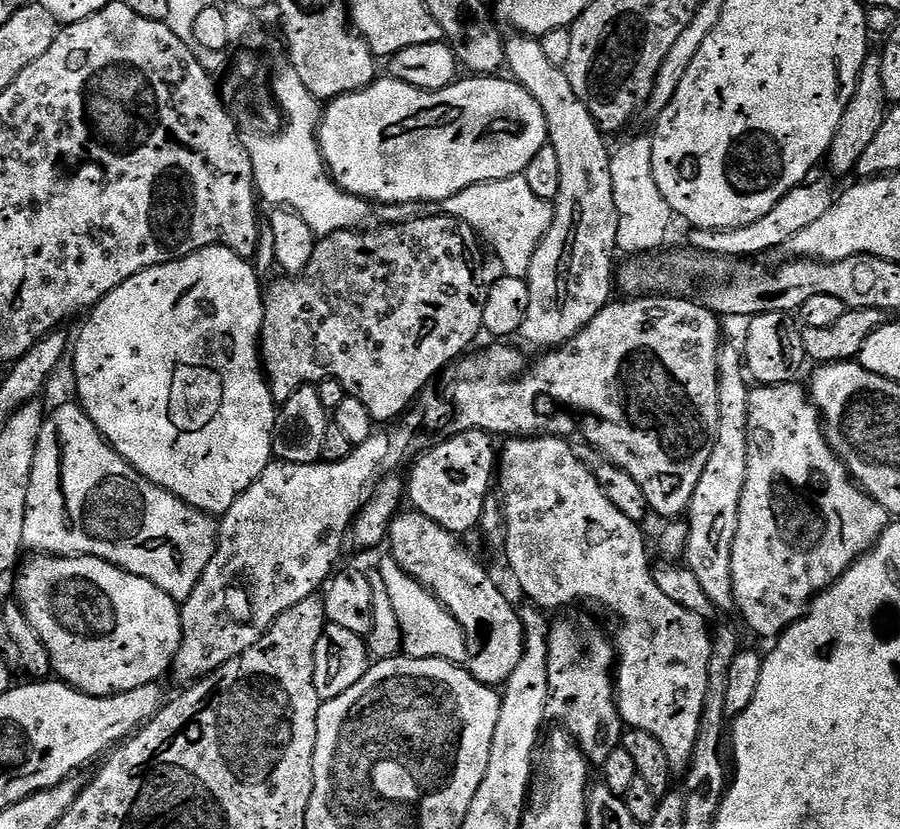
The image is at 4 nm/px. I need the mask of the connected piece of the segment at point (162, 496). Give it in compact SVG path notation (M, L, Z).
M79 403L64 404L61 408L56 408L53 412L51 409L47 413L42 426L42 434L38 438L36 457L34 458L34 466L30 474L30 486L28 487L24 547L29 553L46 556L93 556L94 558L102 558L114 566L126 569L130 574L138 574L150 582L154 582L154 586L158 586L158 590L170 594L170 598L174 598L177 602L183 602L190 598L194 586L198 586L198 578L202 578L202 570L206 570L210 558L216 553L217 535L217 521L208 513L199 512L194 506L182 502L174 494L154 486L154 482L150 482L142 474L138 474L138 470L134 470L134 466L130 466L130 462L126 462L126 458L122 458L122 454L118 454L109 446L108 441L90 422L90 418L84 413Z

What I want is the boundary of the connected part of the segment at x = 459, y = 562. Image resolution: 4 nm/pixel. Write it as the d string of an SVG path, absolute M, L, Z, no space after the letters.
M415 510L401 511L392 520L388 528L386 548L389 548L390 558L398 562L398 566L410 578L414 578L428 592L435 596L436 601L460 624L464 632L466 642L466 654L468 655L466 667L479 684L489 686L503 686L507 684L510 674L522 662L524 653L524 627L520 621L517 605L512 605L504 597L504 592L492 581L492 576L459 544L457 537L438 526L430 518Z

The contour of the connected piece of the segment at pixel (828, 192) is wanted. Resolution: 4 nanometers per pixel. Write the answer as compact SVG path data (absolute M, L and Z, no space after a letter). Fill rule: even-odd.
M820 170L813 172L806 177L794 190L777 202L774 210L766 214L766 218L758 218L758 222L750 222L750 226L738 226L730 230L714 230L713 228L692 228L689 231L687 247L693 252L703 252L705 256L723 258L723 256L760 256L763 252L772 252L783 249L794 234L799 234L801 230L806 230L806 226L811 226L813 222L818 222L826 210L830 210L834 199L832 192L833 181L820 173Z

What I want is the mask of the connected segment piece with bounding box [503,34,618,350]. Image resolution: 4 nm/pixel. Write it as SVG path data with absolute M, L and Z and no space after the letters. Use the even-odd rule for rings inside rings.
M512 34L503 41L504 64L512 72L511 79L520 84L534 98L534 102L546 114L548 144L558 154L558 167L562 174L562 183L558 186L558 195L554 201L553 222L537 249L534 250L527 276L530 290L530 306L526 306L526 318L518 333L532 348L555 350L568 340L573 340L594 317L613 299L614 268L612 259L618 256L616 239L618 238L618 206L614 206L614 182L611 178L610 147L605 133L594 122L590 110L582 106L574 86L570 86L563 68L549 62L542 54L539 39L523 34Z

